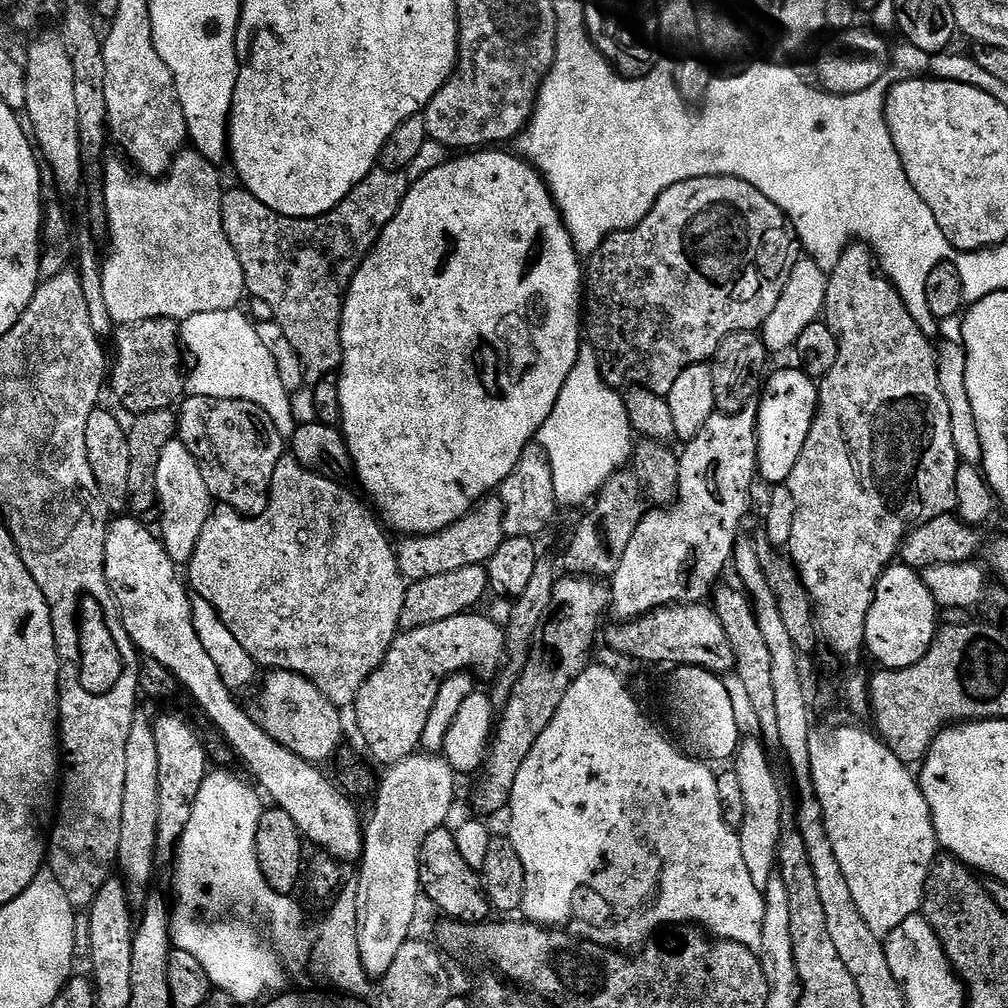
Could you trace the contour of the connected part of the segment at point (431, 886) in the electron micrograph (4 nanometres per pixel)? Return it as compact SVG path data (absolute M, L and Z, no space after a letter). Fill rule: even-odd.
M445 826L434 830L434 834L430 834L430 838L426 840L422 850L420 851L420 886L425 897L428 896L445 912L445 917L451 918L456 922L472 922L477 919L476 912L480 912L486 908L485 901L476 893L476 884L478 888L477 873L461 858L460 851L456 845L456 833L451 827Z

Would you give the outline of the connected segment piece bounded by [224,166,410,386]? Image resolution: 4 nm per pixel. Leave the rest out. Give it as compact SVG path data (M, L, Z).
M383 166L377 167L334 211L315 220L279 216L247 190L225 191L224 228L240 255L247 291L262 302L268 302L276 311L277 321L284 320L284 328L308 371L309 385L315 386L319 380L333 375L343 365L344 343L340 337L340 319L344 313L344 297L348 295L348 287L356 277L356 271L376 247L384 227L398 214L409 187L407 175Z

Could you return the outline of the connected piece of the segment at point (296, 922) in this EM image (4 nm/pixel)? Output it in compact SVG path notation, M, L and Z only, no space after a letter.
M213 771L205 780L204 790L198 794L187 829L180 836L178 845L180 869L176 872L176 908L174 904L174 919L172 921L173 945L179 951L194 954L194 958L198 958L198 962L202 962L213 985L219 991L231 996L237 1005L256 1004L263 996L269 995L268 997L271 997L273 994L283 993L287 989L284 987L291 982L292 976L298 975L308 964L308 936L304 933L304 912L300 909L299 899L278 894L269 886L268 879L264 877L264 867L260 864L260 851L256 848L256 839L260 830L260 819L266 811L266 804L261 793L255 787L253 788L246 781L239 780L232 772Z

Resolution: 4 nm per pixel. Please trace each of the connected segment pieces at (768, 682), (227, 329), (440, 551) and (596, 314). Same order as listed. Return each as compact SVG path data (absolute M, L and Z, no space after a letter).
M719 587L713 593L712 607L725 627L727 637L730 638L731 645L735 650L736 666L734 670L747 687L753 709L759 718L761 731L770 736L773 745L778 746L781 742L781 735L778 727L774 680L771 673L770 650L766 647L766 640L762 635L762 630L758 627L755 609L747 593L742 590L738 592L732 588L724 587Z
M240 310L207 312L194 314L183 321L183 347L191 359L192 356L196 359L196 369L190 372L191 395L249 400L267 412L279 414L288 408L288 392L284 389L276 356L260 337L259 330L255 328L257 325L243 314Z
M485 498L462 519L440 532L431 532L429 536L405 535L401 544L398 544L400 570L404 573L405 581L413 582L429 576L449 574L450 571L462 570L463 567L475 564L487 565L506 539L505 511L503 499Z
M699 176L670 186L657 198L656 204L648 211L646 218L642 218L640 224L615 232L613 236L607 236L598 251L591 253L592 265L589 263L586 268L586 304L587 307L588 304L592 307L592 328L596 331L594 348L600 358L604 380L611 388L617 390L635 386L649 388L654 394L667 397L674 382L678 382L682 370L695 364L708 364L711 356L723 349L730 334L763 329L766 318L774 314L786 282L801 256L802 245L796 225L770 197L762 194L762 190L758 190L750 182L730 176Z

